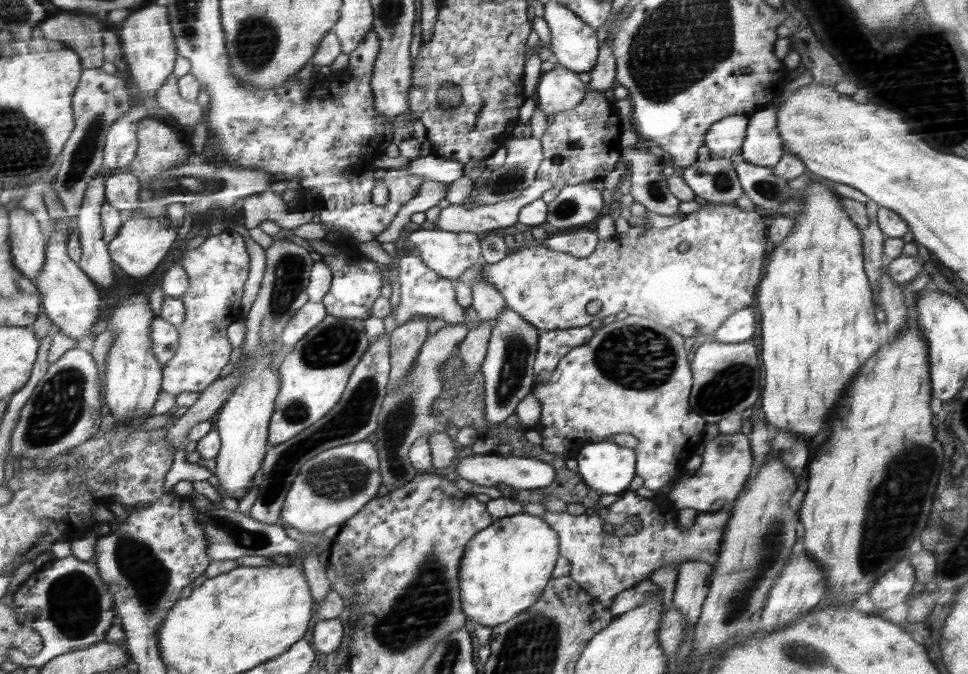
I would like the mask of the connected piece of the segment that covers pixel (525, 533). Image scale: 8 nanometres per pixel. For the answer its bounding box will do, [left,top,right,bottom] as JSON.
[462,513,558,627]

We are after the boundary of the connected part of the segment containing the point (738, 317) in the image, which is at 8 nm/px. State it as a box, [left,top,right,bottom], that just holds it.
[712,306,754,342]

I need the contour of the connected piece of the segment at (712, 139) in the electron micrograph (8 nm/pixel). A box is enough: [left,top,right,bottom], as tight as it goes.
[705,115,748,158]

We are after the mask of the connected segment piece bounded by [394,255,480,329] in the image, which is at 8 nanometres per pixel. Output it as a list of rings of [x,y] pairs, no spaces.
[[[404,256],[399,259],[399,281],[400,281],[400,302],[394,312],[394,317],[398,325],[403,325],[411,320],[412,315],[430,315],[433,317],[440,317],[446,321],[457,324],[466,323],[469,329],[474,329],[480,319],[458,304],[456,294],[454,292],[454,282],[442,278],[430,270],[418,256]]]

